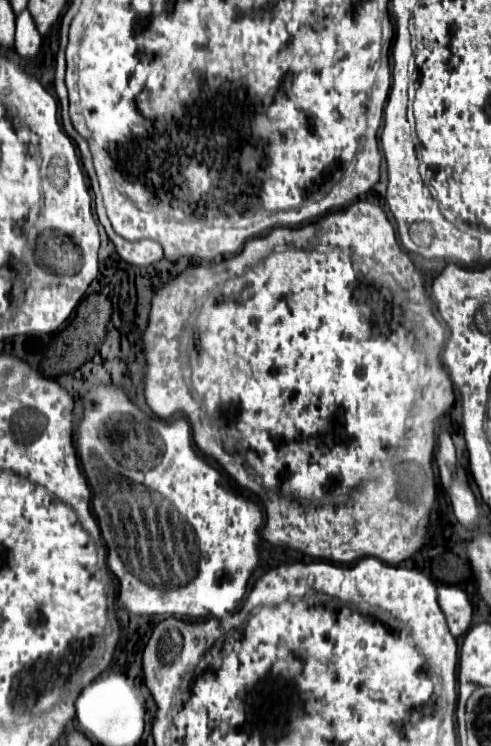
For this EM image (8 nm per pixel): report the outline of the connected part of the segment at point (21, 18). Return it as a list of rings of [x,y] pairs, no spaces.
[[[28,9],[16,15],[16,51],[24,59],[34,59],[40,51],[40,33]]]

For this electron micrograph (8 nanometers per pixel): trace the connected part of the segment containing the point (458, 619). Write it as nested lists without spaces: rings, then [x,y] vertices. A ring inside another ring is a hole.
[[[438,585],[438,603],[446,615],[450,633],[454,637],[462,635],[472,621],[472,605],[466,593],[456,585]]]

